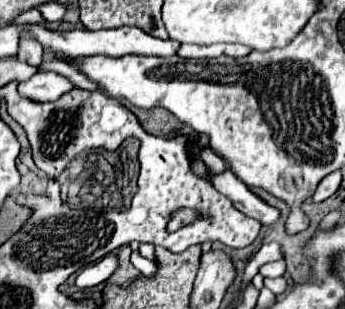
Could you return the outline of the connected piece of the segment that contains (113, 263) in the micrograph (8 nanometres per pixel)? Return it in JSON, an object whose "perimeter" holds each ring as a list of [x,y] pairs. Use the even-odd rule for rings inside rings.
{"perimeter":[[[108,254],[104,258],[100,258],[98,262],[90,264],[90,266],[84,266],[76,278],[76,286],[78,288],[92,288],[96,284],[102,284],[106,282],[116,270],[120,268],[118,264],[118,258]]]}

